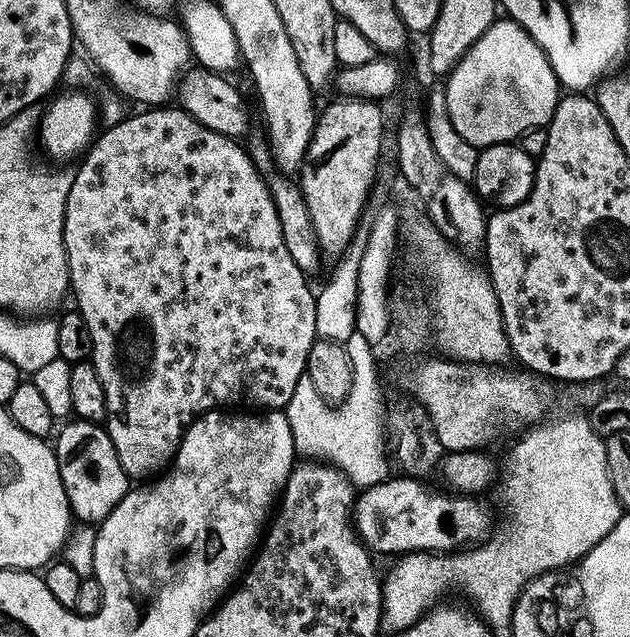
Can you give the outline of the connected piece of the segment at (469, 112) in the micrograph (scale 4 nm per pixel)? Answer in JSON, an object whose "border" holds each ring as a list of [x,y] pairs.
{"border":[[[497,20],[490,28],[486,28],[486,32],[482,32],[482,36],[474,40],[472,47],[446,75],[443,87],[450,120],[458,136],[462,136],[471,146],[477,148],[493,146],[499,142],[512,142],[519,139],[516,138],[519,134],[524,134],[535,126],[547,127],[552,114],[556,111],[556,103],[562,97],[562,85],[556,78],[550,60],[535,40],[518,23],[511,20]]]}

